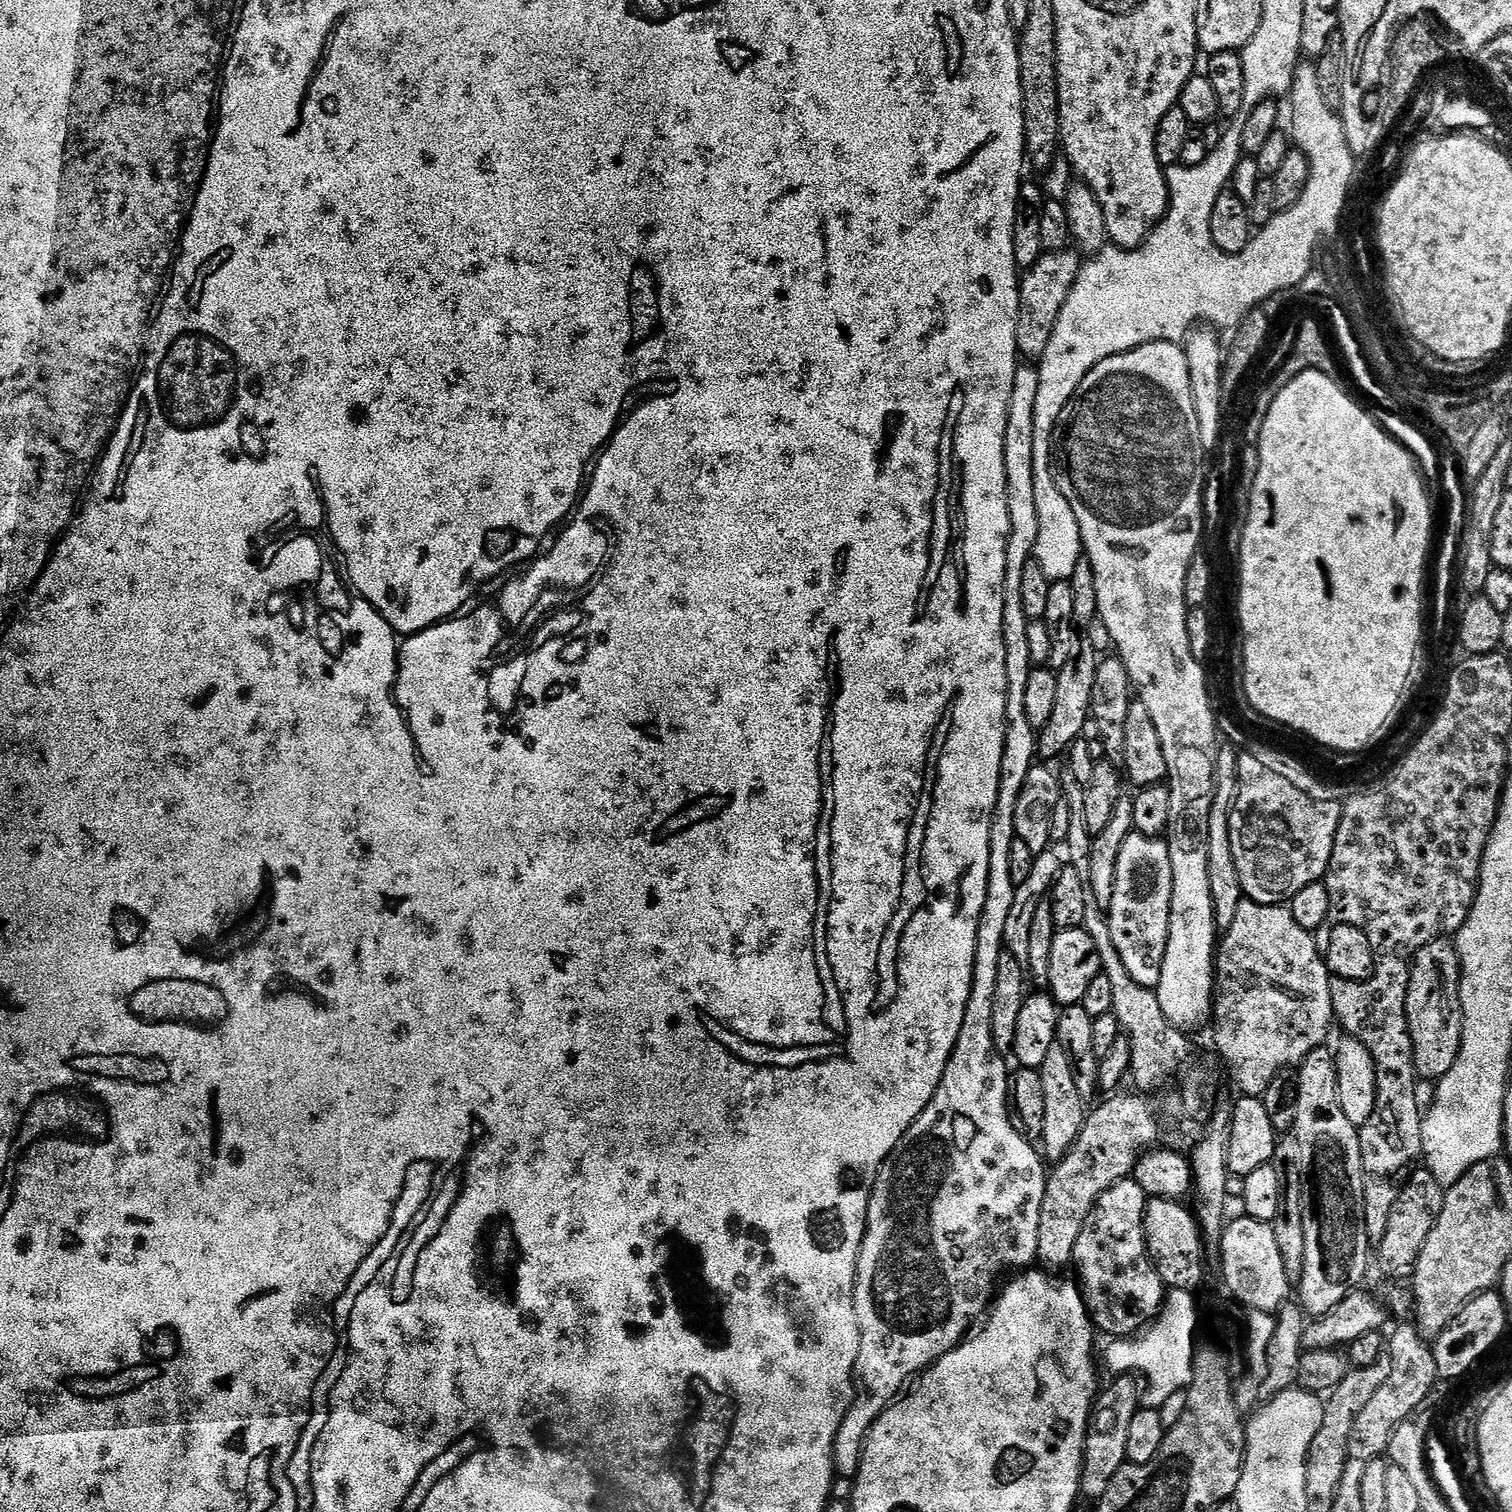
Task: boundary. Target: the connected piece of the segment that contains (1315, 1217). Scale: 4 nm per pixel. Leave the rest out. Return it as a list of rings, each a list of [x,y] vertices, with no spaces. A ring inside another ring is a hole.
[[[1327,1047],[1315,1048],[1298,1065],[1296,1089],[1298,1090],[1298,1110],[1296,1111],[1296,1126],[1294,1137],[1302,1150],[1304,1165],[1307,1169],[1306,1191],[1302,1199],[1302,1225],[1305,1226],[1305,1265],[1302,1266],[1302,1276],[1298,1283],[1300,1289],[1300,1304],[1308,1318],[1324,1316],[1348,1292],[1355,1292],[1364,1280],[1364,1259],[1369,1259],[1370,1245],[1366,1234],[1366,1216],[1360,1216],[1360,1185],[1364,1183],[1362,1170],[1362,1146],[1360,1145],[1360,1129],[1355,1128],[1342,1114],[1342,1106],[1338,1102],[1338,1078],[1336,1077],[1336,1062]],[[1348,1200],[1356,1200],[1356,1212],[1352,1212],[1352,1204]]]

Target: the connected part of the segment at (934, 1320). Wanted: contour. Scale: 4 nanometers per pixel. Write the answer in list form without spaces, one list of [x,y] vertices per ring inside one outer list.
[[[1028,362],[1017,367],[1004,439],[1006,506],[1010,510],[1010,534],[1006,546],[1002,630],[1006,642],[1008,689],[1000,789],[996,808],[992,812],[990,830],[990,874],[986,906],[982,910],[978,926],[970,1002],[966,1006],[966,1018],[962,1018],[958,1042],[934,1098],[912,1123],[908,1133],[900,1139],[894,1159],[876,1173],[876,1179],[872,1182],[872,1194],[868,1197],[868,1225],[858,1254],[854,1286],[854,1310],[858,1314],[860,1331],[854,1369],[854,1395],[832,1443],[835,1471],[844,1478],[855,1477],[860,1469],[868,1431],[880,1417],[880,1413],[905,1391],[904,1383],[908,1379],[911,1381],[919,1377],[936,1361],[941,1360],[951,1348],[955,1348],[969,1335],[973,1325],[989,1311],[1001,1283],[1000,1275],[1003,1272],[1028,1270],[1037,1263],[1038,1221],[1042,1219],[1042,1198],[1046,1194],[1048,1181],[1046,1167],[1044,1168],[1046,1164],[1033,1141],[1020,1131],[1010,1115],[1010,1068],[1004,1065],[1005,1057],[995,1048],[991,1018],[994,988],[998,979],[998,960],[1006,950],[1006,918],[1010,918],[1010,910],[1016,904],[1018,891],[1017,884],[1010,878],[1010,842],[1017,840],[1014,810],[1018,806],[1026,774],[1030,774],[1034,767],[1035,760],[1032,759],[1037,759],[1038,756],[1038,732],[1032,727],[1030,718],[1026,718],[1026,682],[1034,665],[1030,658],[1030,646],[1026,643],[1026,630],[1030,621],[1022,606],[1022,570],[1026,570],[1029,560],[1033,559],[1038,542],[1038,505],[1034,499],[1034,401],[1038,399],[1039,381],[1039,367]]]

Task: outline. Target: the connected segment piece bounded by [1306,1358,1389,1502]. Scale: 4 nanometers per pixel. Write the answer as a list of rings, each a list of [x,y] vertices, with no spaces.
[[[1380,1358],[1377,1364],[1366,1365],[1365,1368],[1353,1367],[1327,1397],[1322,1426],[1318,1426],[1318,1434],[1314,1434],[1314,1442],[1310,1442],[1306,1458],[1306,1490],[1309,1501],[1331,1501],[1338,1488],[1338,1482],[1342,1480],[1342,1470],[1348,1461],[1348,1439],[1350,1430],[1354,1430],[1354,1418],[1358,1418],[1362,1406],[1366,1406],[1366,1402],[1374,1396],[1374,1390],[1382,1386],[1388,1373],[1389,1363],[1384,1358]]]

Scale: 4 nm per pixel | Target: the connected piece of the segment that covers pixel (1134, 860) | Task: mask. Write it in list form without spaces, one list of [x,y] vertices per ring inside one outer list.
[[[1133,831],[1122,842],[1122,850],[1118,850],[1116,863],[1116,881],[1110,906],[1106,909],[1110,938],[1114,938],[1114,946],[1122,958],[1126,970],[1130,970],[1130,978],[1142,986],[1155,989],[1162,978],[1162,964],[1166,958],[1168,931],[1170,930],[1170,902],[1174,894],[1174,870],[1170,870],[1170,850],[1167,839],[1158,836],[1144,836]]]

